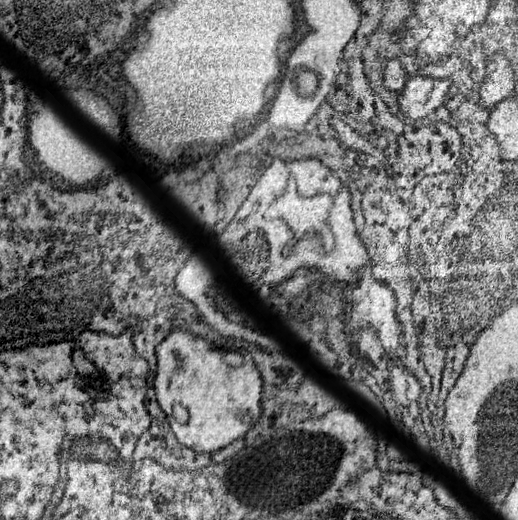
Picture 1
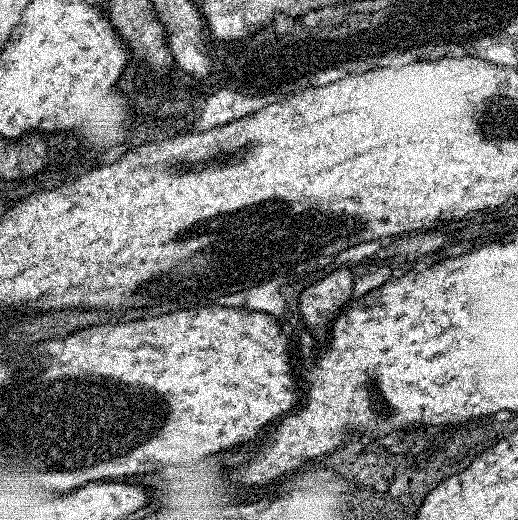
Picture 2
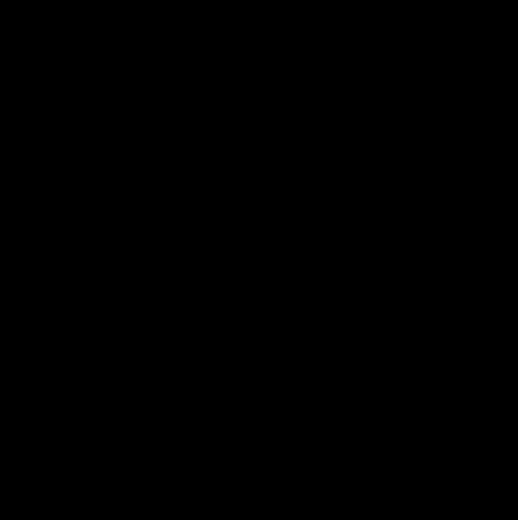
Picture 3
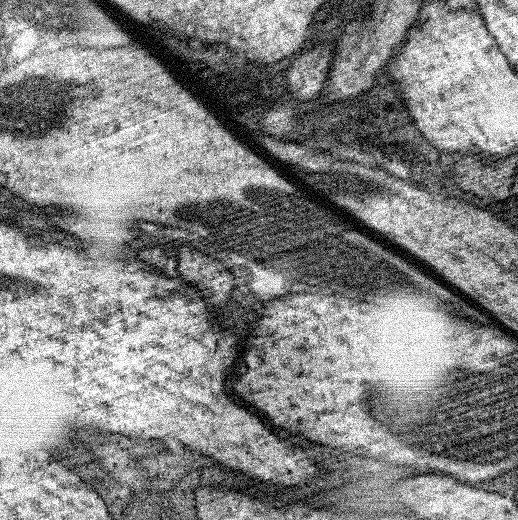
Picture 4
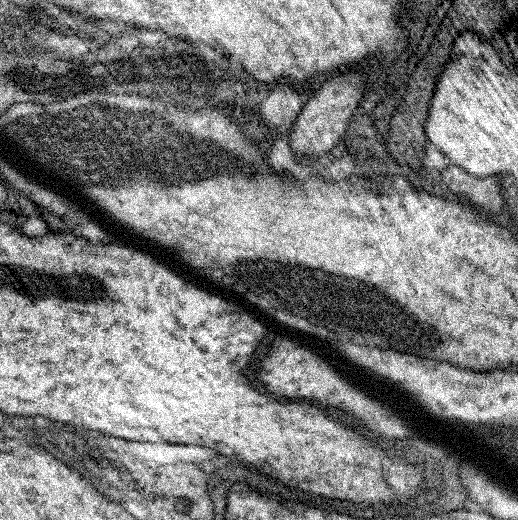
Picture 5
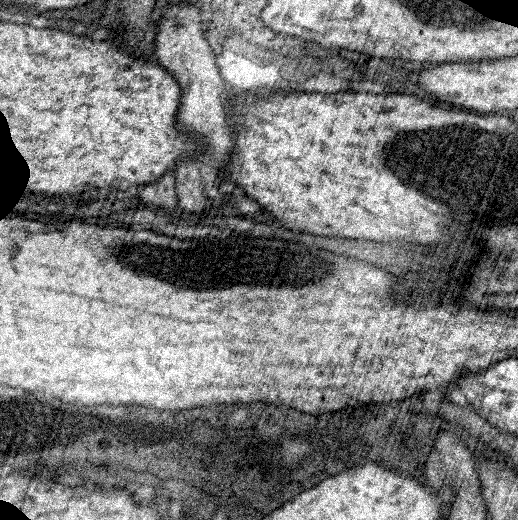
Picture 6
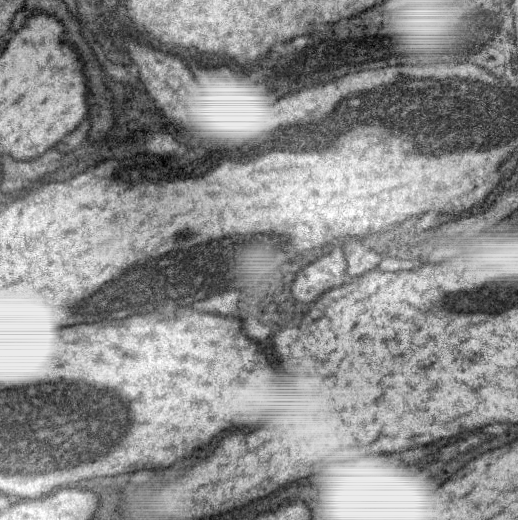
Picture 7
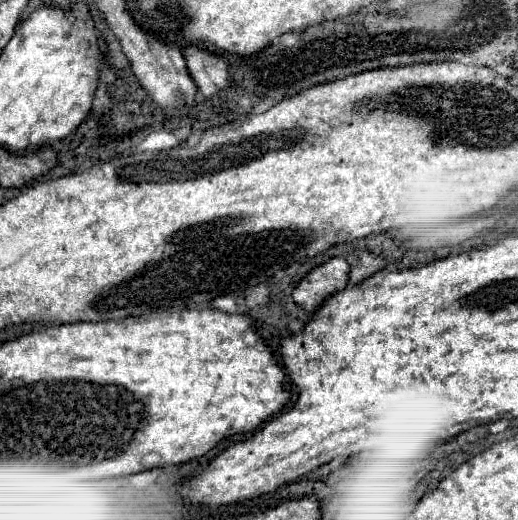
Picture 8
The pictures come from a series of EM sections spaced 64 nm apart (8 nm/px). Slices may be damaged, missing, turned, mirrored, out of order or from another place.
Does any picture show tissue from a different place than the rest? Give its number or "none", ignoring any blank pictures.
1

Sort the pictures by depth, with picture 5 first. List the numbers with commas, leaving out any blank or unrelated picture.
5, 7, 8, 4, 2, 6

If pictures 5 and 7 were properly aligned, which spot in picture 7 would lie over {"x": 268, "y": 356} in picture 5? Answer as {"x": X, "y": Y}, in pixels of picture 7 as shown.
{"x": 261, "y": 375}

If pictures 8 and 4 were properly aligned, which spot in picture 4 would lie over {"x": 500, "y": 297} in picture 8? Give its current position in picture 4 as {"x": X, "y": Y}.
{"x": 22, "y": 290}

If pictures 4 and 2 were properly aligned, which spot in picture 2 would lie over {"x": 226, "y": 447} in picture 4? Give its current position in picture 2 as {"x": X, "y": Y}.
{"x": 297, "y": 456}

